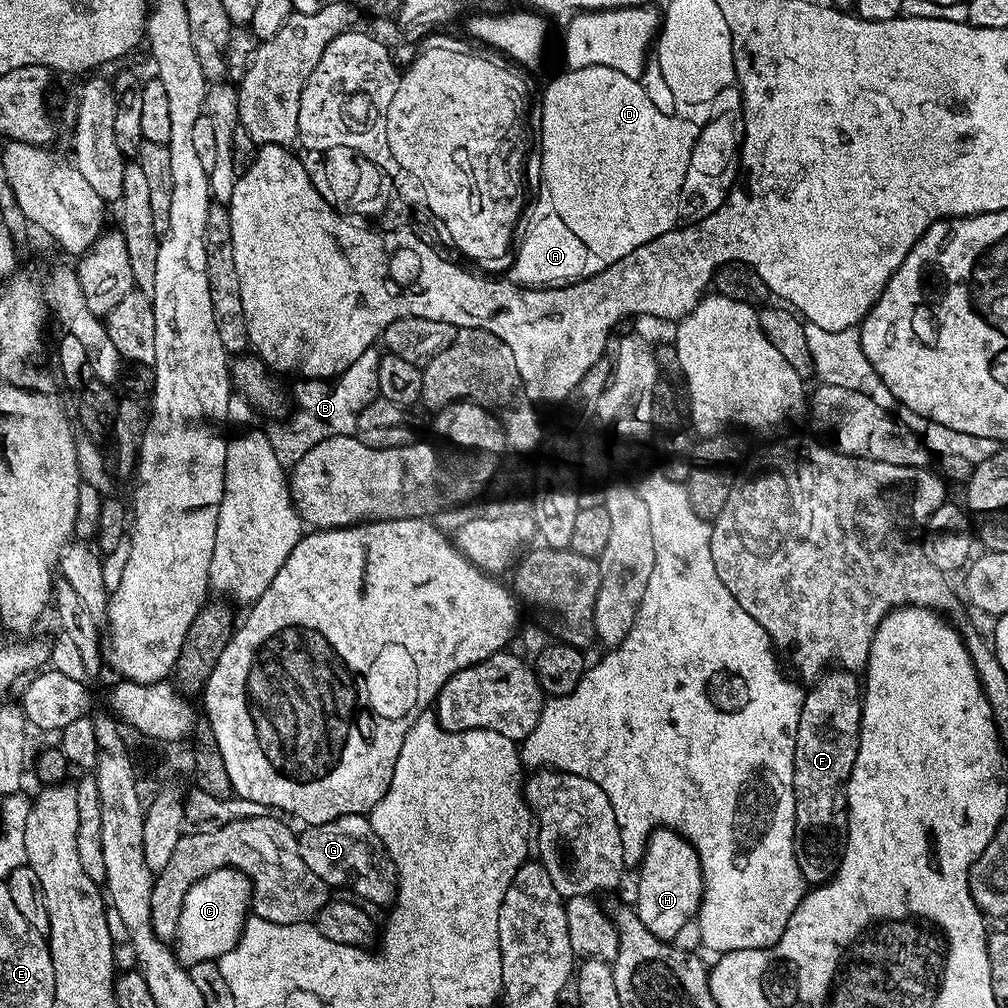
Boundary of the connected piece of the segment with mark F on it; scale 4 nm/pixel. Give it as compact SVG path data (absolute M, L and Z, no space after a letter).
M839 666L833 667L831 670L825 671L823 674L815 677L816 684L810 687L804 693L804 701L800 707L800 717L798 718L798 730L796 731L796 753L794 754L794 802L796 803L796 817L794 818L794 854L798 866L802 870L805 881L809 885L819 886L826 883L836 875L836 868L840 865L842 855L842 845L844 837L848 834L848 779L852 773L852 767L856 761L858 754L858 746L860 745L860 706L862 703L862 684L858 679L857 673L847 671Z

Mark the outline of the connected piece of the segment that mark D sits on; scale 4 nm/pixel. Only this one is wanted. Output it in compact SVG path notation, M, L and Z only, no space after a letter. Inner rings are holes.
M592 65L582 69L567 69L564 72L547 86L542 100L542 178L552 204L551 211L556 219L564 222L593 251L596 258L609 265L633 253L638 246L645 245L677 227L680 220L682 182L685 181L686 169L693 154L694 142L700 136L701 125L688 118L664 112L652 100L639 79L628 77L616 69Z

